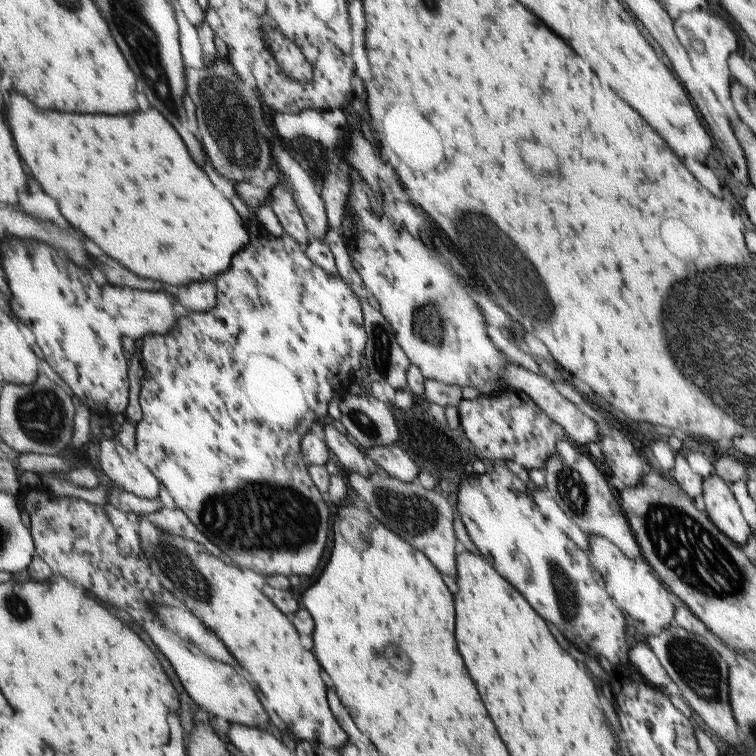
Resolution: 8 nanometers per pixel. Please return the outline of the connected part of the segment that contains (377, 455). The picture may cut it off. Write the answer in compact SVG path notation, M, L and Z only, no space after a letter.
M396 445L373 446L369 449L358 446L358 448L371 465L380 466L382 471L398 480L414 482L420 473L418 466L412 462L408 454Z

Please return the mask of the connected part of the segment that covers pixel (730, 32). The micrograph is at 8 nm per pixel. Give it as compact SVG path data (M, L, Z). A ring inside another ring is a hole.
M704 9L681 13L680 17L673 19L673 27L702 81L713 88L720 102L728 102L731 96L732 78L727 60L734 50L738 50L738 40L734 30L724 20L718 20Z

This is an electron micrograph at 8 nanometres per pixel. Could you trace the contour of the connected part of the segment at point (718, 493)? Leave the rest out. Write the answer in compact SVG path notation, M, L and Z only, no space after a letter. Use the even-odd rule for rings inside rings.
M714 472L703 479L703 492L708 516L712 516L736 544L746 544L752 530L727 482Z

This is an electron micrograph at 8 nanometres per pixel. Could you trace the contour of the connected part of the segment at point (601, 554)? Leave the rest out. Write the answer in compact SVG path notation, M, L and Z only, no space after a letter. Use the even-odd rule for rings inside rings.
M590 535L589 551L595 567L604 575L607 591L616 599L616 606L632 616L632 620L642 623L645 634L659 635L674 622L675 607L672 594L668 594L667 586L664 586L652 568L646 564L646 560L632 560L621 548L618 548L611 540L600 535Z

